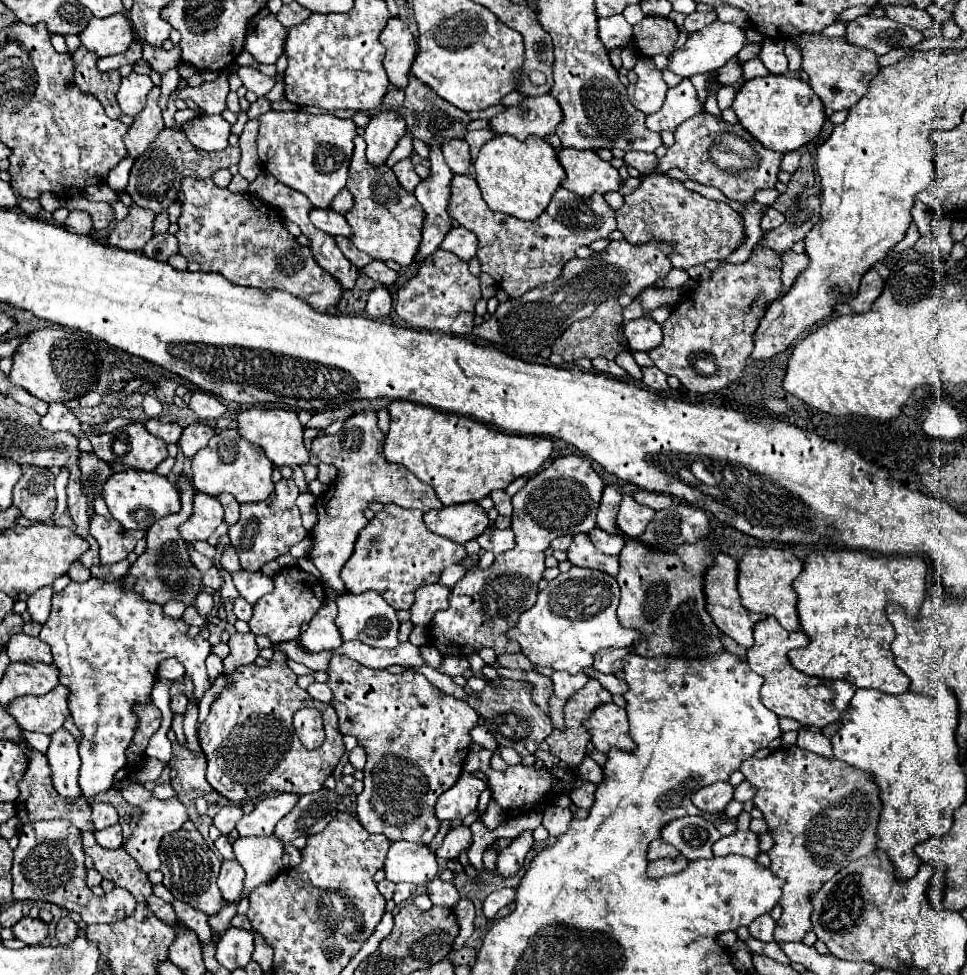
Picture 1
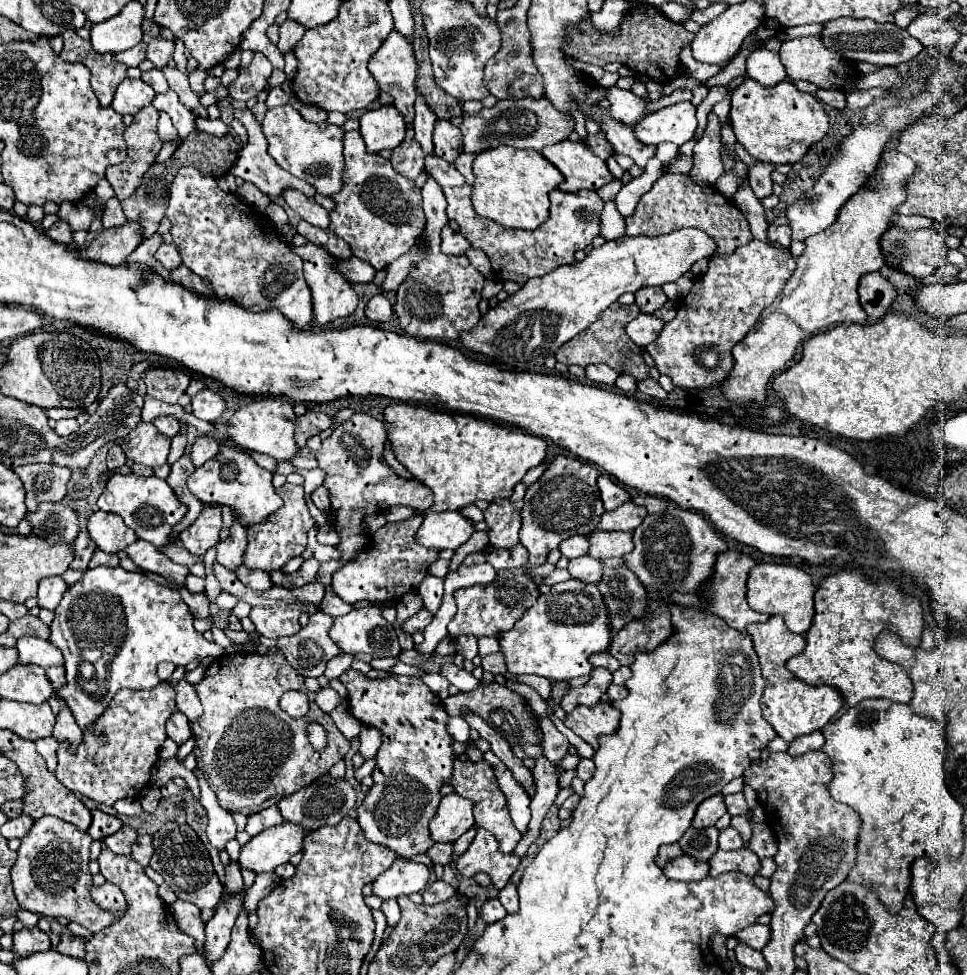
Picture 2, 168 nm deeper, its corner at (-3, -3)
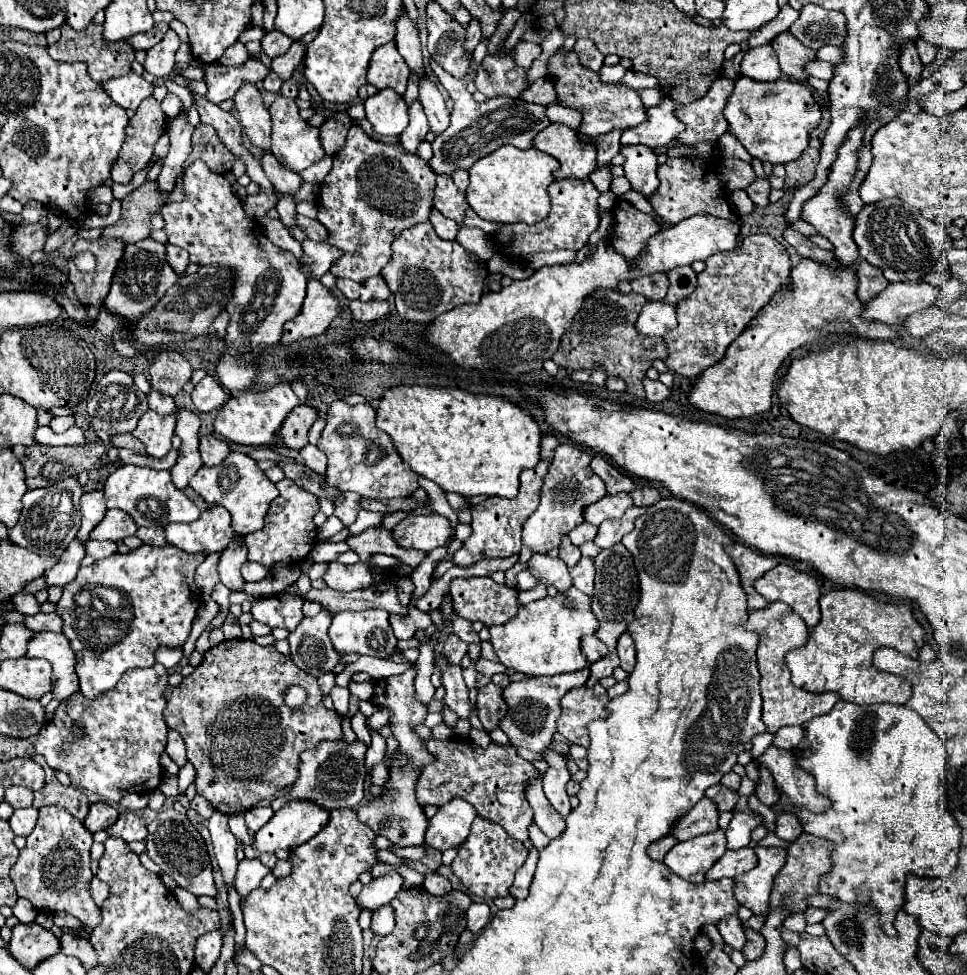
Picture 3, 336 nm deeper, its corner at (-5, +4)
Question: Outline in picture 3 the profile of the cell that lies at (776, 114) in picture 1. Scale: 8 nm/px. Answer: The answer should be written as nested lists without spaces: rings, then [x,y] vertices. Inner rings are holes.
[[[740,76],[726,102],[724,116],[730,124],[728,130],[744,144],[744,148],[762,162],[772,164],[788,164],[796,160],[808,148],[810,130],[822,122],[822,112],[812,92],[804,84],[788,78],[758,82]]]

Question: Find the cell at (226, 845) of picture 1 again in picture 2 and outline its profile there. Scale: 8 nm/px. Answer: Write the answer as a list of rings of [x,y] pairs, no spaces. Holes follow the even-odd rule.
[[[232,861],[226,867],[226,881],[224,881],[224,895],[232,895],[232,893],[242,893],[244,891],[244,883],[242,883],[242,875],[238,869],[238,863]]]

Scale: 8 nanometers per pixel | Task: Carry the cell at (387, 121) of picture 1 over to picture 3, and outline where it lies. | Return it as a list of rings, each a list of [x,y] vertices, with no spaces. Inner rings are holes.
[[[384,88],[366,102],[366,120],[380,136],[400,136],[408,126],[408,106],[392,88]]]

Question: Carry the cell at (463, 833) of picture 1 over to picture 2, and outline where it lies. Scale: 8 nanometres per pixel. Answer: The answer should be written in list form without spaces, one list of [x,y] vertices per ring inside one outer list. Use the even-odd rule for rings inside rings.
[[[476,829],[476,837],[470,849],[456,861],[456,869],[462,877],[474,877],[484,871],[490,875],[496,889],[508,885],[510,877],[520,865],[520,857],[514,853],[502,853],[496,837],[486,829]]]

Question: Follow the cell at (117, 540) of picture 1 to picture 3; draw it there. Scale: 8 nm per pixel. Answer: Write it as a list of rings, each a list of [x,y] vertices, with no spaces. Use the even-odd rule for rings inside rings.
[[[108,510],[104,520],[90,532],[92,540],[124,540],[126,536],[132,536],[138,530],[138,526],[124,514],[124,510]]]

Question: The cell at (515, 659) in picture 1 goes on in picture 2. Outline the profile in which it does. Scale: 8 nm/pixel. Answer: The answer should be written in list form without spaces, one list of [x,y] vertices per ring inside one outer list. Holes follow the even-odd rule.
[[[492,653],[492,655],[482,656],[482,669],[484,671],[490,671],[494,675],[504,675],[506,673],[506,663],[504,663],[504,657],[502,653]]]

